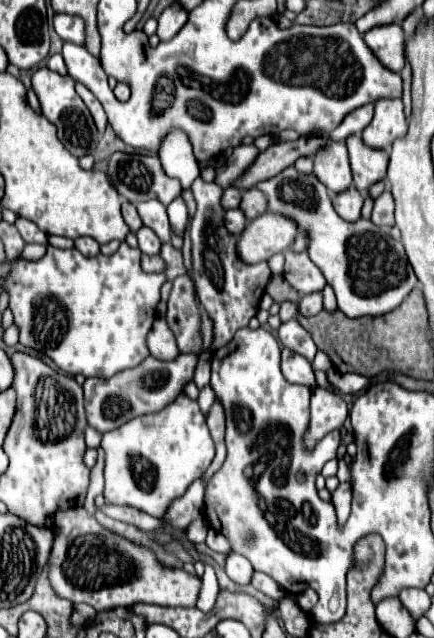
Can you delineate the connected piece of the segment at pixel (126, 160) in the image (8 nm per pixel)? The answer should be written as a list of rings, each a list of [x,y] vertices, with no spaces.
[[[113,152],[107,166],[107,176],[115,190],[129,202],[143,202],[143,200],[159,200],[161,204],[169,206],[171,200],[175,200],[181,194],[181,184],[175,178],[169,178],[165,170],[161,168],[161,162],[157,156],[151,154],[125,154],[125,152]]]

